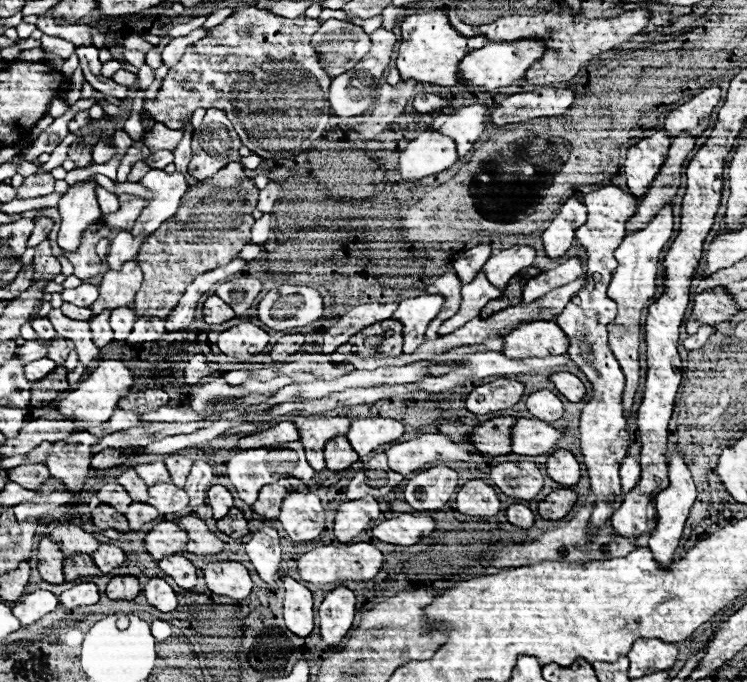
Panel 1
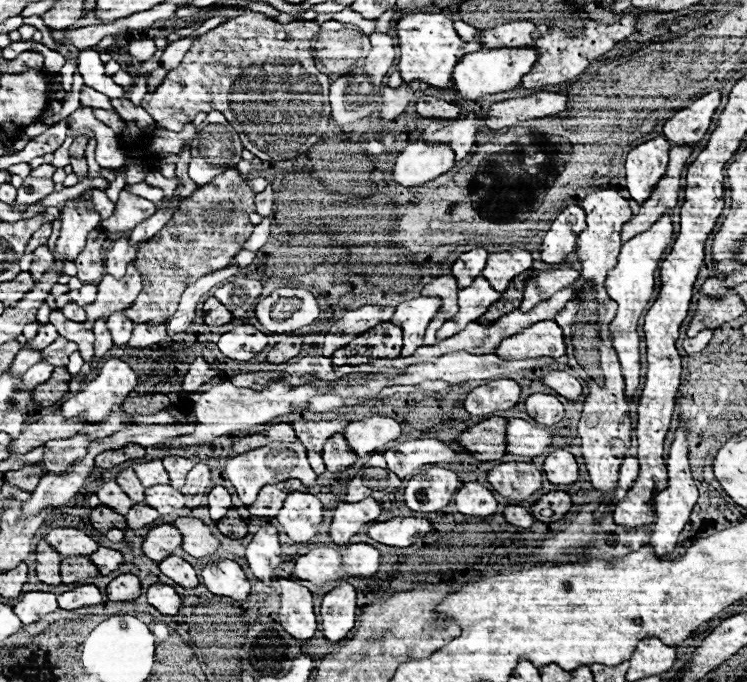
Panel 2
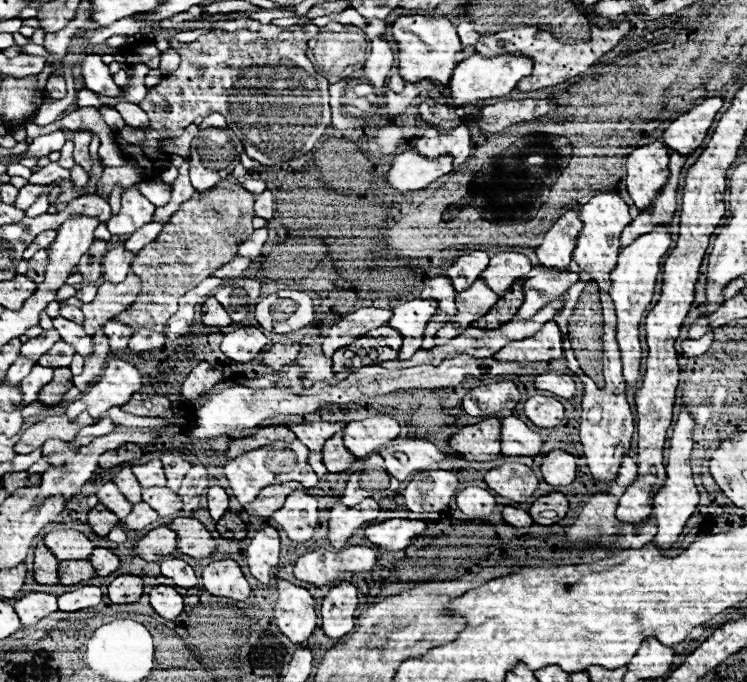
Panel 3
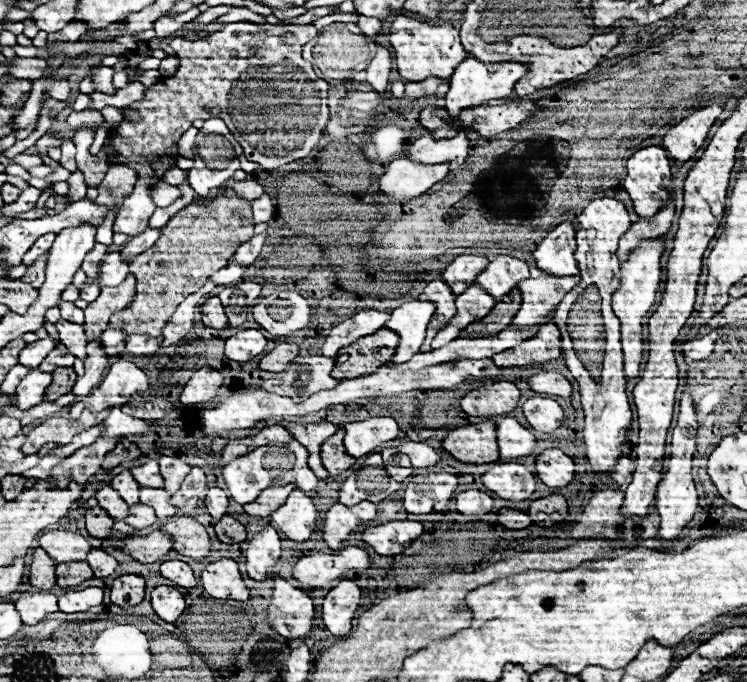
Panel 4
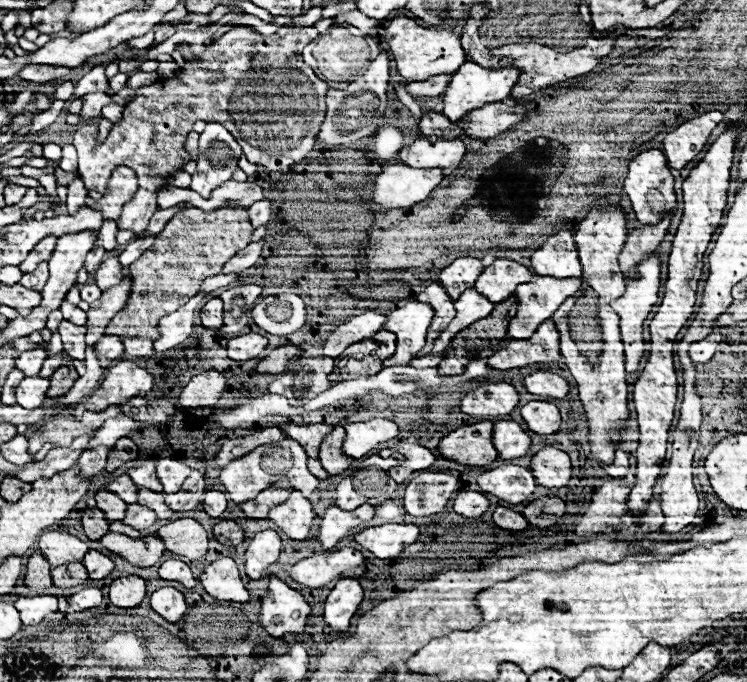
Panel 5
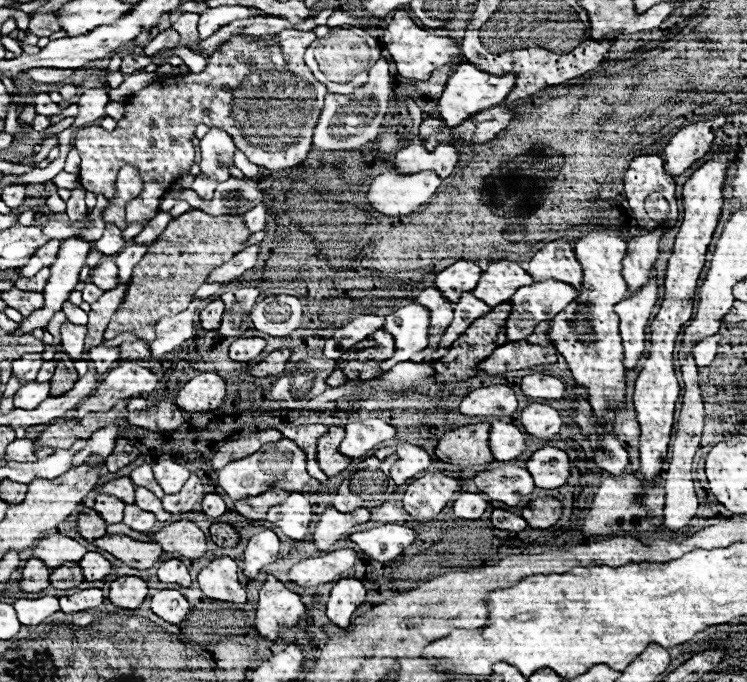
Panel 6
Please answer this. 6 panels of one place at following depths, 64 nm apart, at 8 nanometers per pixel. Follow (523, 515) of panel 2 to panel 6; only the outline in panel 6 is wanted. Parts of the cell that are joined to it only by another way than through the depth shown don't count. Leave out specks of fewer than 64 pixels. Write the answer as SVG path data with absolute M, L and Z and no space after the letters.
M494 510L492 516L490 516L490 522L494 528L498 530L508 530L508 532L522 532L524 528L528 528L526 520L522 520L520 516L512 514L512 512L506 512L506 510Z

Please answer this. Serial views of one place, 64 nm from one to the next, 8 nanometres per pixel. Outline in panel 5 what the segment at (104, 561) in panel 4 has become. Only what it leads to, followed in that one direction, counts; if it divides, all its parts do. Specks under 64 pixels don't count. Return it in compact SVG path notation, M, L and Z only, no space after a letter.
M90 550L90 552L84 556L82 564L86 566L88 576L90 576L92 580L102 580L102 578L106 578L106 576L112 572L112 568L114 568L114 562L112 562L108 556L100 554L98 550Z

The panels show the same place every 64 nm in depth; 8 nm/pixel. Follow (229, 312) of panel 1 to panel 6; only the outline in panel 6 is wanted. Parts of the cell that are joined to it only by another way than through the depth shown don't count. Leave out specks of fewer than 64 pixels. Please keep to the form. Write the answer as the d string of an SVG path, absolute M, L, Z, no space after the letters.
M214 300L210 302L202 312L200 312L200 324L204 330L216 330L220 326L224 314L224 302L222 300Z

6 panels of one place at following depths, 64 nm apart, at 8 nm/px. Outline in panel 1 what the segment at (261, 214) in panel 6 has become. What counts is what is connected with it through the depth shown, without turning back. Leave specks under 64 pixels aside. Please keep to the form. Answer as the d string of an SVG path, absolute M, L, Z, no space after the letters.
M268 182L268 186L266 186L264 190L260 190L258 210L260 210L262 214L270 214L270 212L274 210L276 198L278 198L278 186L276 186L276 182Z

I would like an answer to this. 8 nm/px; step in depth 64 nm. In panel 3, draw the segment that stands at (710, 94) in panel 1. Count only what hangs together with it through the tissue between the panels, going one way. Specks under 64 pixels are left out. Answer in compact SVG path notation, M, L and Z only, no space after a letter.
M706 98L702 104L694 106L690 112L678 116L670 122L668 130L664 132L664 144L674 150L676 154L690 156L696 148L702 146L710 124L714 122L716 114L722 108L722 98Z

